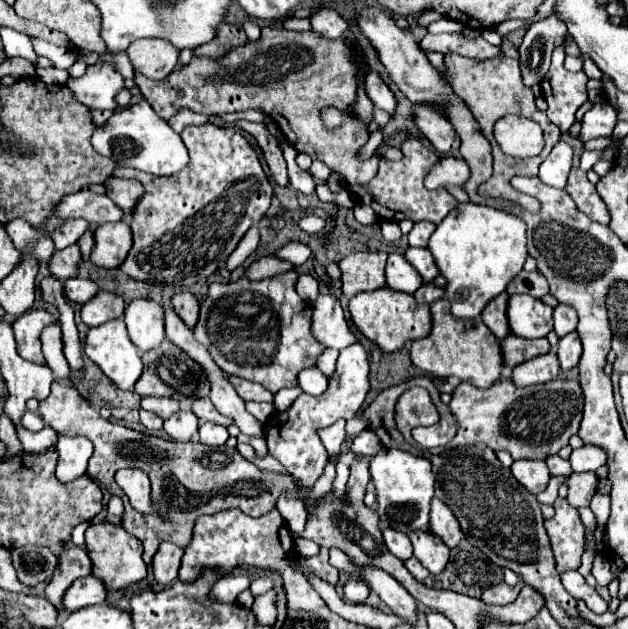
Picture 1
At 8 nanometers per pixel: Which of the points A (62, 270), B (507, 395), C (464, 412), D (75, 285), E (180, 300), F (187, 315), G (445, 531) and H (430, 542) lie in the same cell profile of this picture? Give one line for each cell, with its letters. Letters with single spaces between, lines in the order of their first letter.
A
B C
D
E F
G
H

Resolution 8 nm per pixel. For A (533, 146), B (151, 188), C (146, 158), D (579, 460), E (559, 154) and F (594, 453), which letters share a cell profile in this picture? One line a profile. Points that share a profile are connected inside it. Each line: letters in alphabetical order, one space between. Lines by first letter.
A
B
C
D F
E

